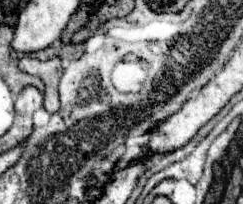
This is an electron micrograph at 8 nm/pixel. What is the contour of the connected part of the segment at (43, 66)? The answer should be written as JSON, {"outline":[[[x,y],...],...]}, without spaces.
{"outline":[[[23,57],[19,61],[19,69],[29,73],[29,75],[37,75],[43,79],[45,83],[45,109],[49,113],[59,111],[59,95],[57,95],[57,85],[59,79],[63,75],[63,67],[61,67],[61,59],[49,59],[49,61],[39,61],[33,57]]]}

